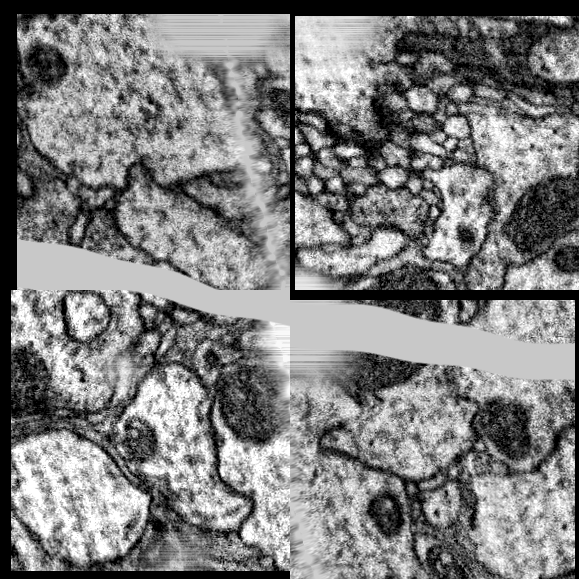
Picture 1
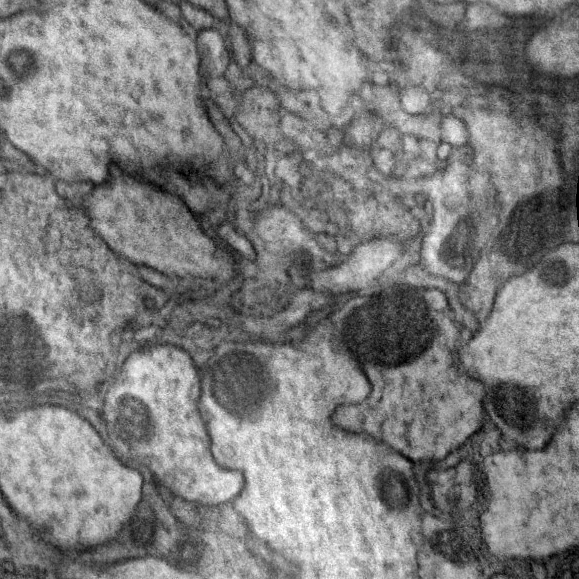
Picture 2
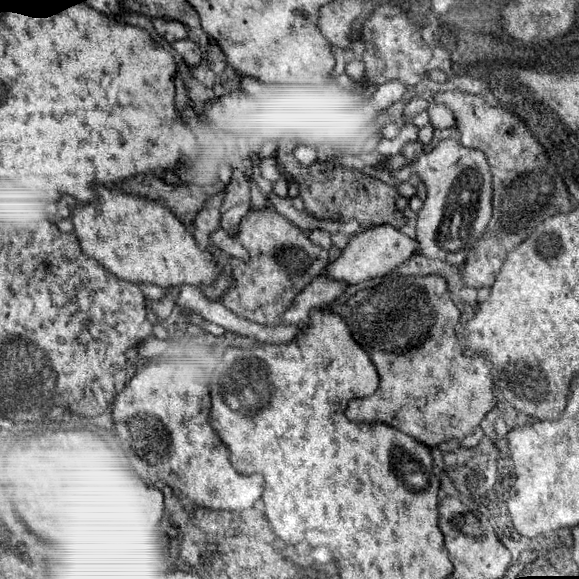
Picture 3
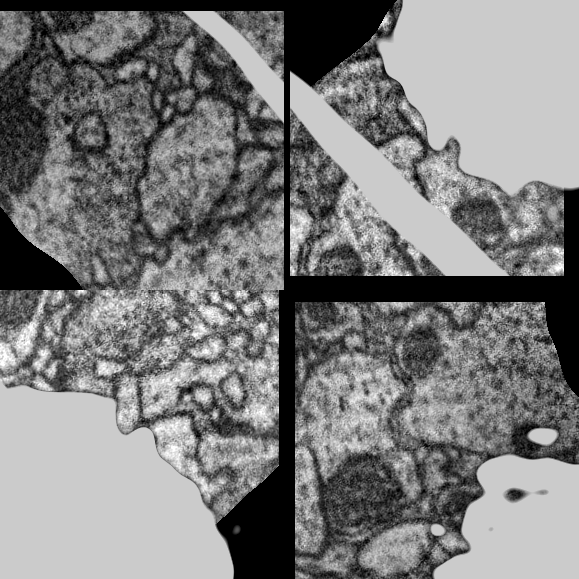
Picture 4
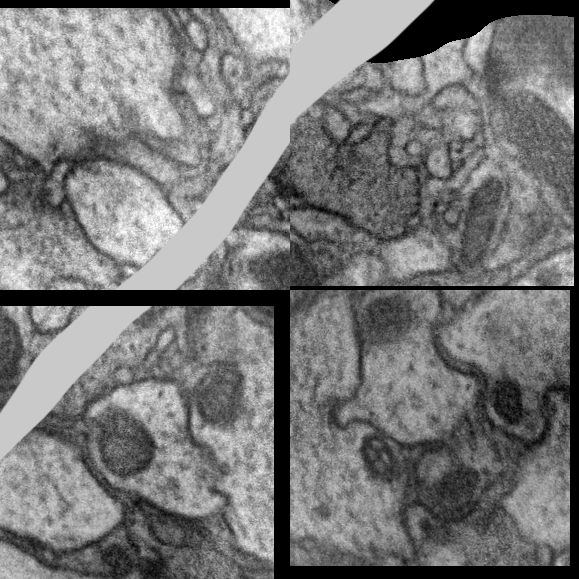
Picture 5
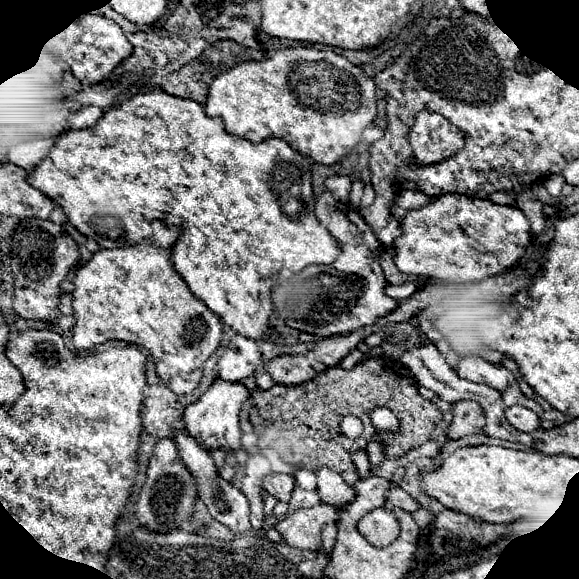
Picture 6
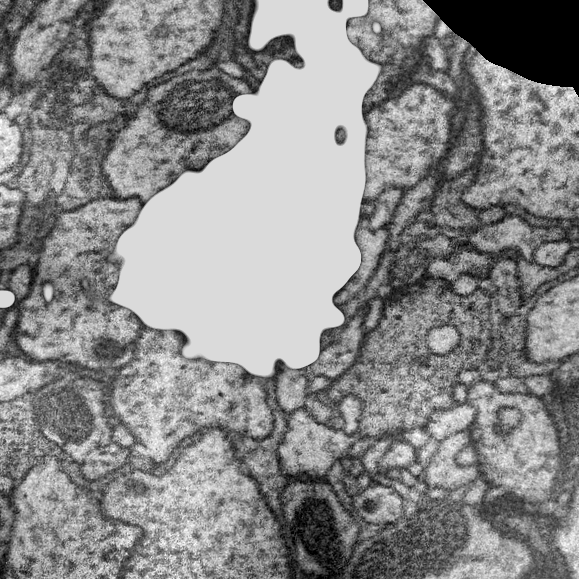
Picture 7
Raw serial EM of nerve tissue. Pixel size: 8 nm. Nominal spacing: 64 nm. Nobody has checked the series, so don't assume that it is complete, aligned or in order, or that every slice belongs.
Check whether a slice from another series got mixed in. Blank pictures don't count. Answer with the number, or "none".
none

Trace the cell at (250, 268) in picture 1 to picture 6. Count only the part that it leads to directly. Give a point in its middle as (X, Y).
(464, 239)

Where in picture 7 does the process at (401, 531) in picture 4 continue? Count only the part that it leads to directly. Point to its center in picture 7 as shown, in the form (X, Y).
(308, 449)

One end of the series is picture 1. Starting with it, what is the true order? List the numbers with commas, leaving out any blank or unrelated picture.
1, 2, 3, 4, 5, 6, 7

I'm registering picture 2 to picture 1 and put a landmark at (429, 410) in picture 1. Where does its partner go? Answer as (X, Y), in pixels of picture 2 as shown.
(439, 391)

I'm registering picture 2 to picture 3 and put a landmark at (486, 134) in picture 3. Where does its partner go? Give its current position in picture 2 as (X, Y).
(502, 156)

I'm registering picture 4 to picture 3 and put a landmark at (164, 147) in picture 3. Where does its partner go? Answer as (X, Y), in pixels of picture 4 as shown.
(272, 213)

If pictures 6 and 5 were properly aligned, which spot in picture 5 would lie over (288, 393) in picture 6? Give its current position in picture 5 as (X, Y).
(361, 216)

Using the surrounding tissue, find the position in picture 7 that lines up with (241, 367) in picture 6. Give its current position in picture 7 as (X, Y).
(298, 381)

